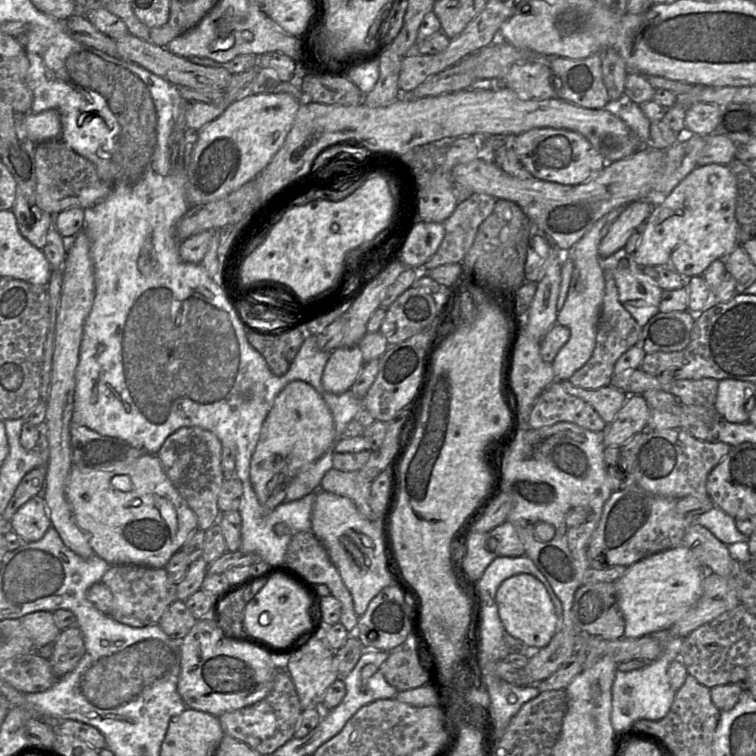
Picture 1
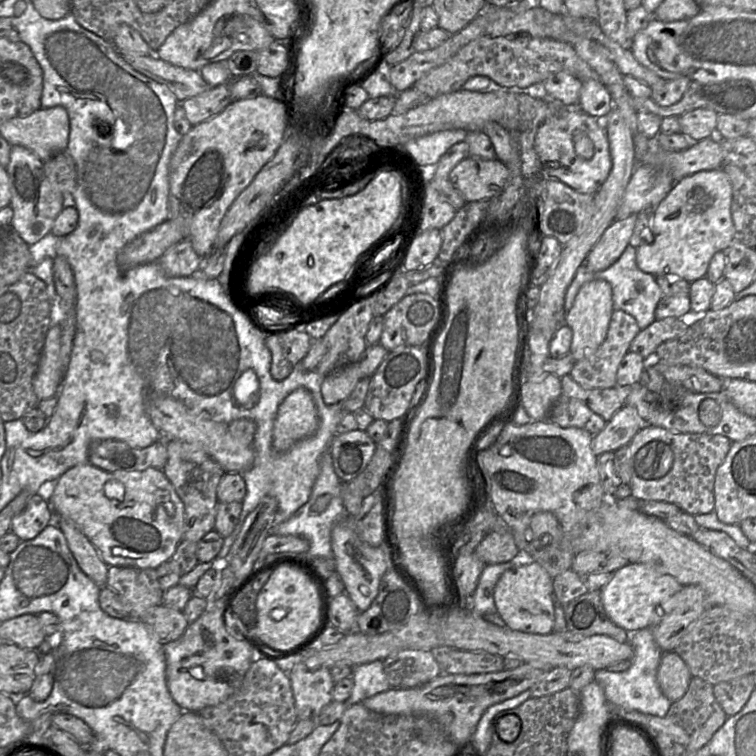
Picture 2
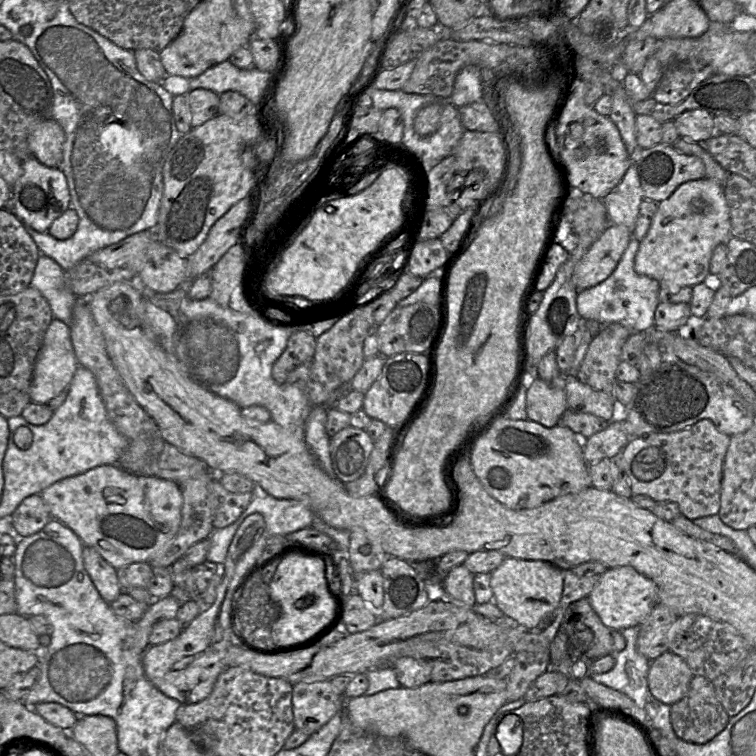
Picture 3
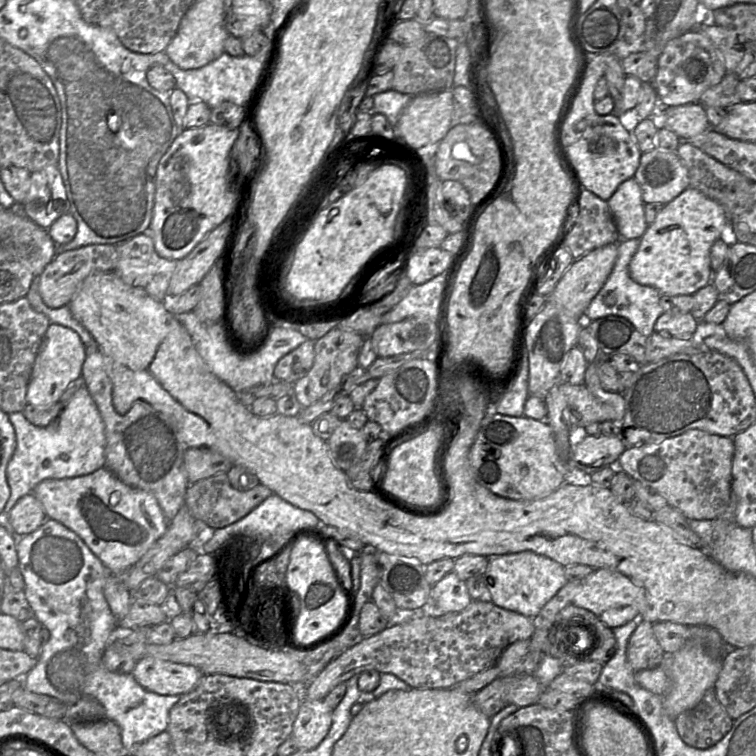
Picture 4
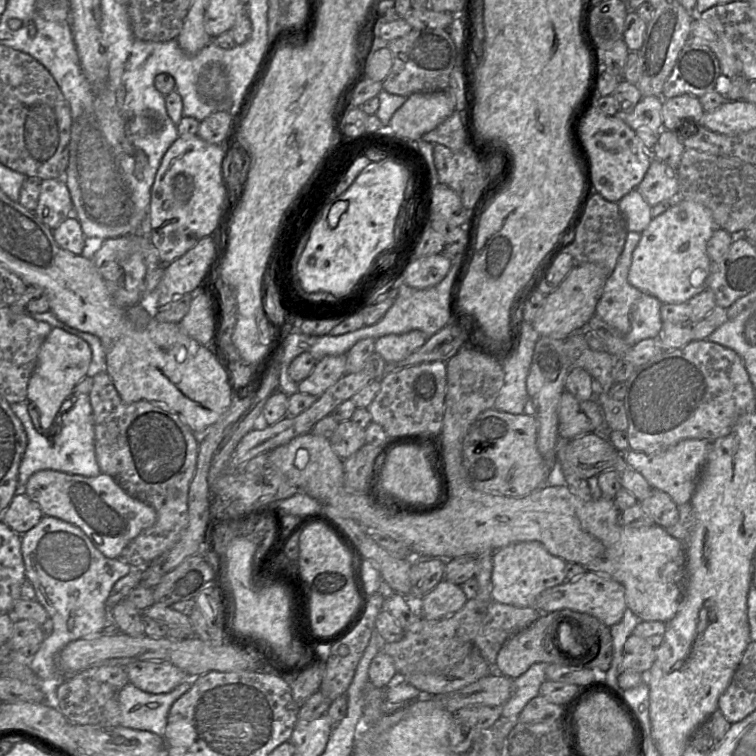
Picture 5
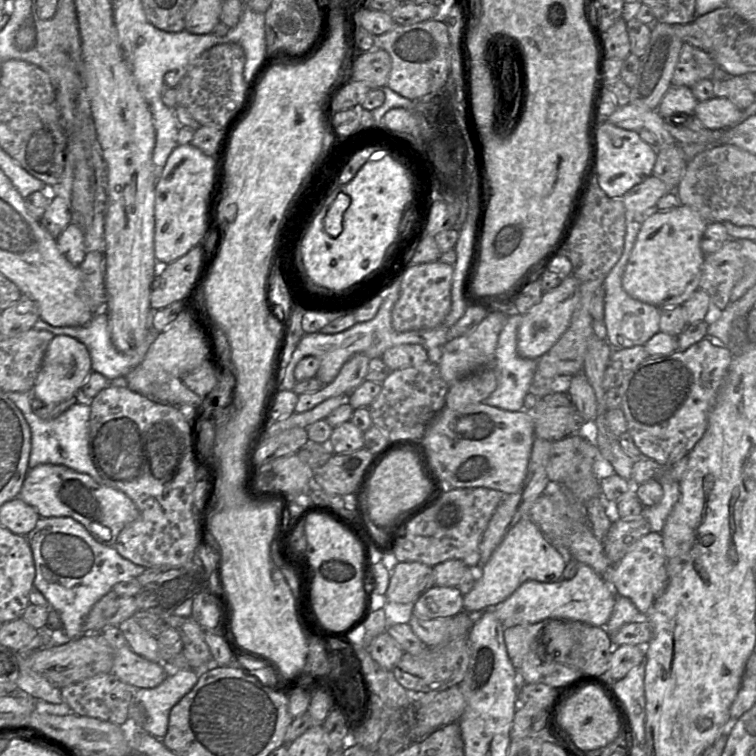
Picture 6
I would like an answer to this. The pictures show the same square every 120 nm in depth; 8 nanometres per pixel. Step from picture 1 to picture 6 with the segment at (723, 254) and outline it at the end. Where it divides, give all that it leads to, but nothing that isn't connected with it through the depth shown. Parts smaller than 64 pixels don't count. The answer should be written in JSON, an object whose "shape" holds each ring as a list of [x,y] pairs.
{"shape":[[[682,204],[648,217],[641,224],[622,276],[626,293],[658,308],[682,306],[700,288],[705,259],[700,241],[706,226],[696,210]]]}

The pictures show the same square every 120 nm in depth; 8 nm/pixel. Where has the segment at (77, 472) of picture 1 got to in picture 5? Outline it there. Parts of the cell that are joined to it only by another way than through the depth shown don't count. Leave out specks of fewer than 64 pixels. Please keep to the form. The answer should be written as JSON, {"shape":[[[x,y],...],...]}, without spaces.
{"shape":[[[51,469],[40,470],[31,475],[24,489],[18,492],[24,492],[45,516],[59,518],[80,528],[108,558],[119,558],[128,543],[156,521],[153,507],[131,497],[105,473],[86,477]]]}

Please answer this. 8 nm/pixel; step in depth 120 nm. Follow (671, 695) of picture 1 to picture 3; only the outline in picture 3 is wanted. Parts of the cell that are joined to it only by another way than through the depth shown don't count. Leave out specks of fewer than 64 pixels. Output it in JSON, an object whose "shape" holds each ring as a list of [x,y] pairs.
{"shape":[[[639,626],[625,628],[621,633],[626,646],[624,650],[614,655],[614,667],[606,673],[589,674],[589,676],[599,684],[624,693],[640,708],[646,707],[663,715],[669,705],[656,699],[649,690],[647,676],[651,661],[637,650]]]}

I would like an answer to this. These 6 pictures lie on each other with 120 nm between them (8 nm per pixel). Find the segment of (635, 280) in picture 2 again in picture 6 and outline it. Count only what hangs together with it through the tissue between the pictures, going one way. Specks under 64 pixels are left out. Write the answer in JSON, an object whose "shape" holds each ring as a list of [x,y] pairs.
{"shape":[[[637,221],[627,222],[622,255],[603,283],[605,290],[604,322],[607,329],[606,340],[614,350],[645,345],[653,335],[660,331],[660,308],[632,298],[622,286],[622,276],[640,228],[641,223]]]}

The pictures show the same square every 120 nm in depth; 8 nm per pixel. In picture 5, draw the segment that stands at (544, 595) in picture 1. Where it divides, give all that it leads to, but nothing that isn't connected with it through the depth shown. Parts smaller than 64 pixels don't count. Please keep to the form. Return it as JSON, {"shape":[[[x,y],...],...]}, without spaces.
{"shape":[[[537,541],[519,542],[503,547],[493,553],[492,600],[518,607],[534,607],[540,593],[566,581],[566,563],[550,554]]]}

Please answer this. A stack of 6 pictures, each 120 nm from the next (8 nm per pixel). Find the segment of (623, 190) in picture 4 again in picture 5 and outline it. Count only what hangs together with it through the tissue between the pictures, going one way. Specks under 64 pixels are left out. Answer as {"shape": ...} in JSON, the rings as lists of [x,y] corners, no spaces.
{"shape":[[[637,189],[626,194],[618,206],[628,231],[642,233],[652,220],[651,206]]]}

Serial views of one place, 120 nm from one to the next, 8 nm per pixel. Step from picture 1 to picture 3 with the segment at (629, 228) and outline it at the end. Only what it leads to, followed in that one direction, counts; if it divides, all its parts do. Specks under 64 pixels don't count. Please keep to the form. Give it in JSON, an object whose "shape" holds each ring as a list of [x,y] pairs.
{"shape":[[[610,224],[577,263],[573,284],[578,292],[606,280],[616,269],[632,238],[624,225]]]}

